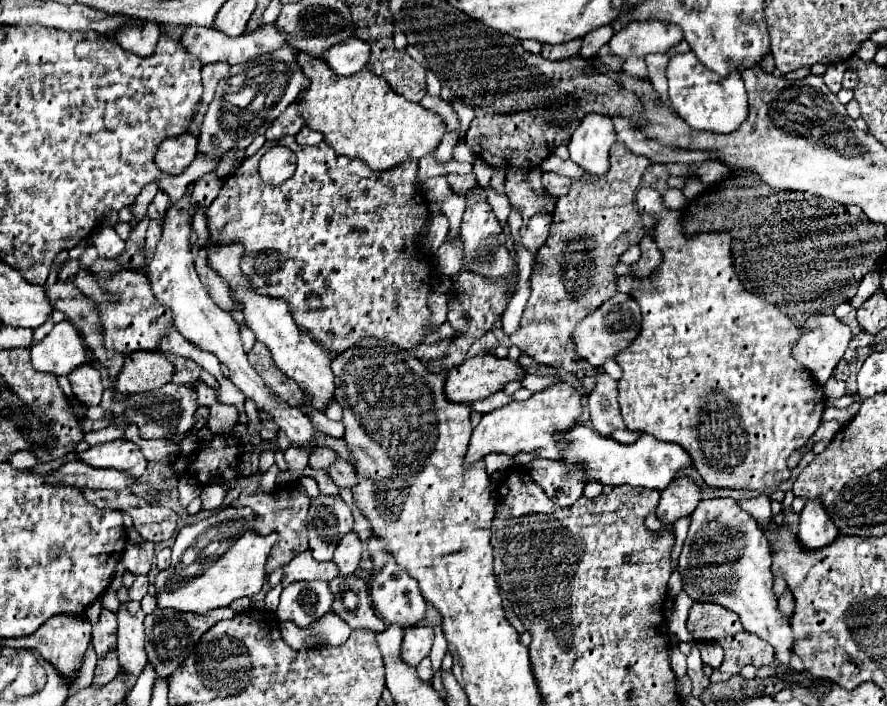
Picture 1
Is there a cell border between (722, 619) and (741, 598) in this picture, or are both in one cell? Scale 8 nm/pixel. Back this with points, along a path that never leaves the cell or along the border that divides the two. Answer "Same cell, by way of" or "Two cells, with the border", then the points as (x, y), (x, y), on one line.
Two cells, with the border (694, 602), (719, 604), (735, 612), (740, 617), (744, 630), (770, 643), (770, 646), (774, 649), (777, 664)

